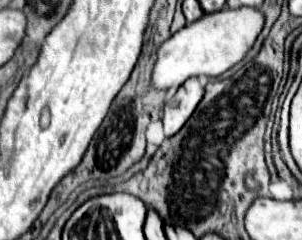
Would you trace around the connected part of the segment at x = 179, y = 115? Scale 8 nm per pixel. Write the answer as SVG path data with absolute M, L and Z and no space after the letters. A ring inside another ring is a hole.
M197 77L187 79L177 89L177 93L165 103L165 109L163 109L165 137L173 137L185 125L185 121L191 117L197 103L201 101L201 97L203 97L203 85L199 83Z

